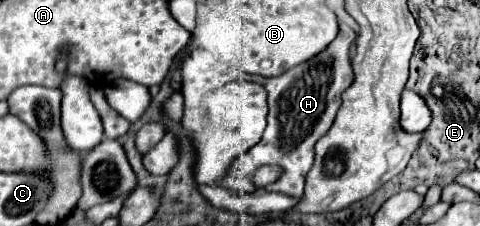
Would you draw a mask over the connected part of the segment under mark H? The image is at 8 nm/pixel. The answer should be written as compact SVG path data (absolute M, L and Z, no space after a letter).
M341 23L337 39L323 53L315 55L303 65L271 79L263 79L259 75L247 75L249 81L263 85L265 91L269 93L267 129L263 133L263 139L253 149L249 149L247 153L239 155L233 161L233 165L217 185L233 189L237 193L253 193L251 177L255 169L265 163L267 165L271 163L283 167L283 177L267 185L267 191L287 193L289 197L301 197L305 177L313 165L313 155L315 155L313 145L333 125L337 109L341 107L341 93L353 83L353 69L349 63L349 49L353 39L355 31L349 29L345 23Z

